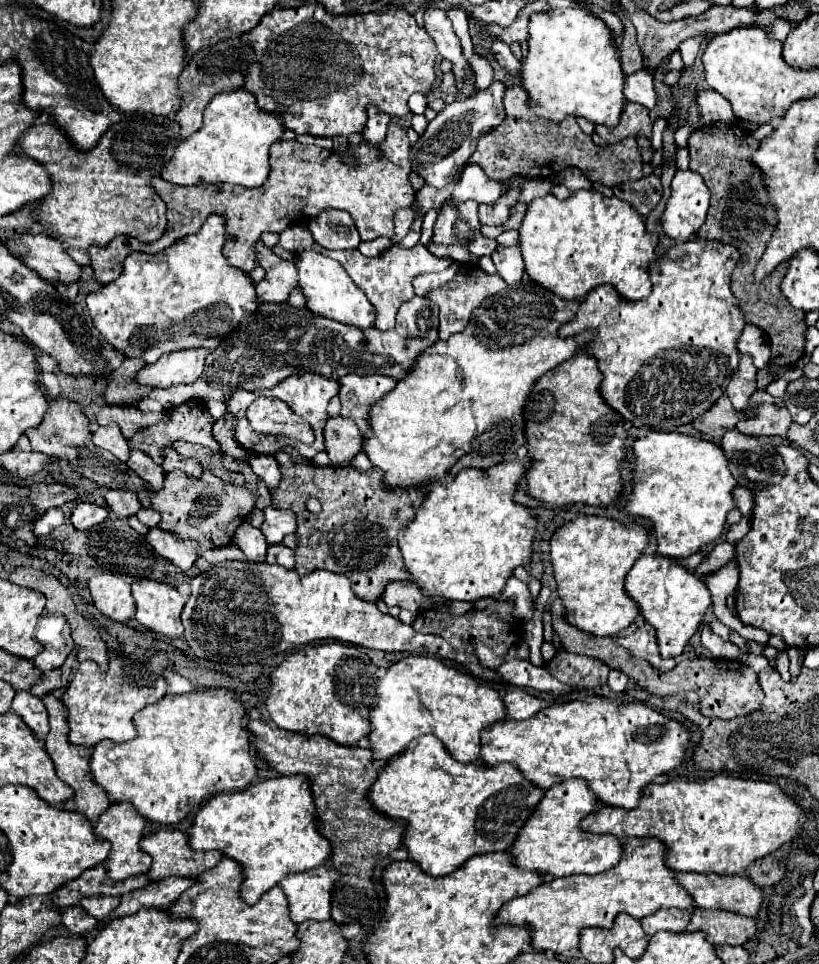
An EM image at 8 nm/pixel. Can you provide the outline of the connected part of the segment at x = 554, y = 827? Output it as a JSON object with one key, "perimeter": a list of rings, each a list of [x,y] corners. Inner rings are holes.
{"perimeter":[[[568,779],[550,787],[510,849],[514,863],[522,869],[552,873],[556,877],[576,873],[594,875],[612,869],[622,859],[622,841],[614,835],[596,835],[580,827],[582,819],[596,807],[600,807],[600,801],[582,779]]]}

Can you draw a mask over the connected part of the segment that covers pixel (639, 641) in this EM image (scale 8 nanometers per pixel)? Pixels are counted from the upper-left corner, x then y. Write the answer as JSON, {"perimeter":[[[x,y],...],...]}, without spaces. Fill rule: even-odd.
{"perimeter":[[[640,623],[640,627],[628,637],[614,637],[614,643],[626,647],[630,651],[630,655],[646,659],[652,667],[656,667],[660,671],[670,671],[674,667],[674,659],[662,659],[660,657],[656,633],[646,623]]]}

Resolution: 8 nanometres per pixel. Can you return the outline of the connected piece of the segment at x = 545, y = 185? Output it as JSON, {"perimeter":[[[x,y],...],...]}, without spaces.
{"perimeter":[[[550,178],[525,179],[519,202],[529,204],[535,198],[545,197],[551,192],[552,184]]]}

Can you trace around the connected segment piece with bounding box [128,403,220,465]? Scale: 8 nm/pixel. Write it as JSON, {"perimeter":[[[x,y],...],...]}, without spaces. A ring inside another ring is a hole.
{"perimeter":[[[182,403],[182,405],[176,405],[170,411],[164,411],[164,419],[158,425],[138,429],[138,433],[134,433],[132,439],[128,439],[128,445],[130,445],[130,449],[140,449],[140,451],[148,453],[160,465],[162,463],[162,453],[160,453],[162,447],[172,445],[176,439],[184,439],[184,441],[190,441],[190,443],[200,443],[204,447],[210,447],[212,451],[218,451],[220,447],[218,447],[216,439],[212,437],[212,425],[214,425],[214,419],[208,413],[204,403]]]}

